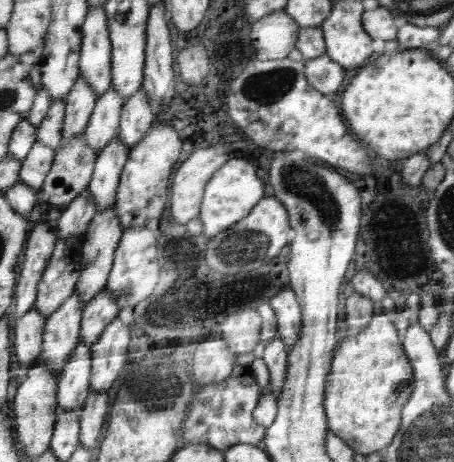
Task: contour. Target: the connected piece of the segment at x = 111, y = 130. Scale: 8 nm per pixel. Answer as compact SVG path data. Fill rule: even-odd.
M114 86L109 87L103 96L98 97L98 102L90 116L90 124L84 131L86 145L99 153L110 144L118 134L122 108L125 100L121 92Z

